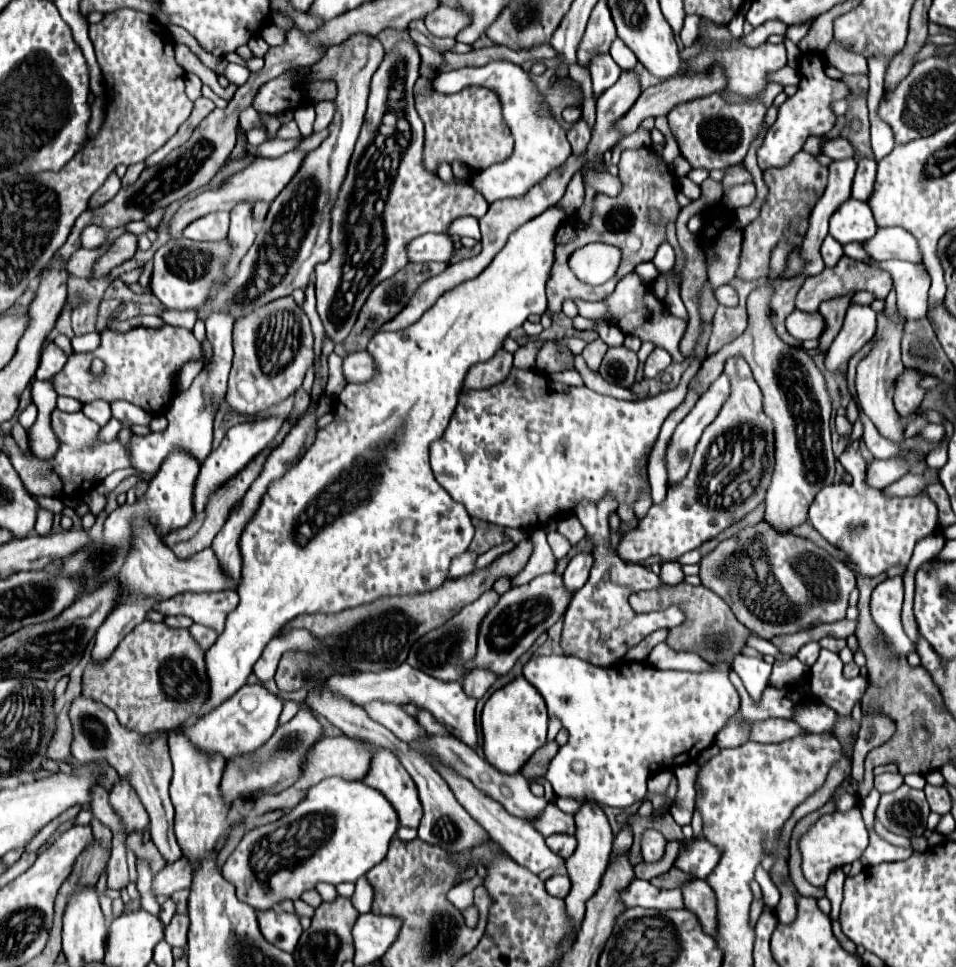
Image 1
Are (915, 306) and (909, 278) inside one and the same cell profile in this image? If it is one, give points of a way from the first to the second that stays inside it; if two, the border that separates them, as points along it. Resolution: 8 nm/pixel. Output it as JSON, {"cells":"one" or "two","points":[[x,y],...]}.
{"cells":"one","points":[[910,291]]}

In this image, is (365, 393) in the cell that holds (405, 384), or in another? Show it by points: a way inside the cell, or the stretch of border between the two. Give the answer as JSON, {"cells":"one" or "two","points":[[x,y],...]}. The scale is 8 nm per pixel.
{"cells":"one","points":[[385,390]]}

